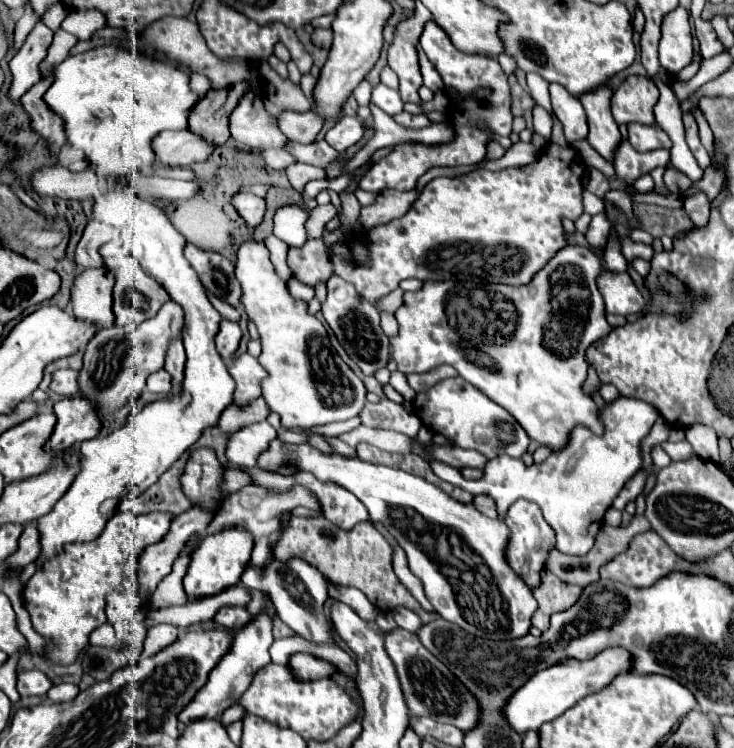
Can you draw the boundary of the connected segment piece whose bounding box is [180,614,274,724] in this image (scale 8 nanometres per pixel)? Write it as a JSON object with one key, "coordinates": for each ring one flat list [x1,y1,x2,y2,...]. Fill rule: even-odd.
{"coordinates":[[260,614,254,616,254,620,250,624,246,624,244,628,240,628,234,634,234,642,232,642,232,650,218,662,216,670,212,670,206,686,200,690,200,694,196,694,196,698,192,698,192,702,180,712,180,722,188,724,192,720,198,718,218,718,228,706,236,704,240,700,240,696,244,694,244,690,250,686,254,674,264,668,266,664,270,664,270,646,272,646,274,638,272,638,272,618,270,614]]}

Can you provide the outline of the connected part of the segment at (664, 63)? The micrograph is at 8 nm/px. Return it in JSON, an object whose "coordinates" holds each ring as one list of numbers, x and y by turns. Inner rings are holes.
{"coordinates":[[678,6,672,14,664,16,662,38,660,38,660,66,674,74,690,64,693,44,689,13,684,6]]}

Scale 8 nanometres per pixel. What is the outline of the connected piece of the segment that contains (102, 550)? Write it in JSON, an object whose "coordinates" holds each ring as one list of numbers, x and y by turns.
{"coordinates":[[116,512,102,534,92,542,64,544,62,552,44,562,24,586,24,608,30,612,38,634,52,638,52,662,72,664,78,652,88,644,88,636,106,624,106,596,126,578,136,574,138,558,146,546,160,542,174,520,170,512,150,512,136,518,132,512]]}

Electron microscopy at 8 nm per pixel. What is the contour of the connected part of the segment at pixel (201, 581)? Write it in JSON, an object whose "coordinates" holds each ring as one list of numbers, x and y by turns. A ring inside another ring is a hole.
{"coordinates":[[220,530,220,534,212,534,200,540,192,554,190,568,184,576,184,590,190,600,218,594,240,582,240,576,250,562,252,554,252,534,248,530]]}

